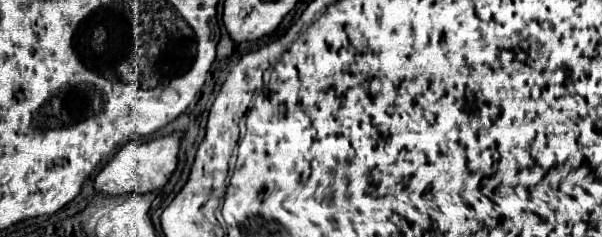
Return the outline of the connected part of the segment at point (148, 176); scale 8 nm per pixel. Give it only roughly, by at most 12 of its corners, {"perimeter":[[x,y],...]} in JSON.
{"perimeter":[[180,134],[128,142],[94,178],[106,194],[162,188]]}

